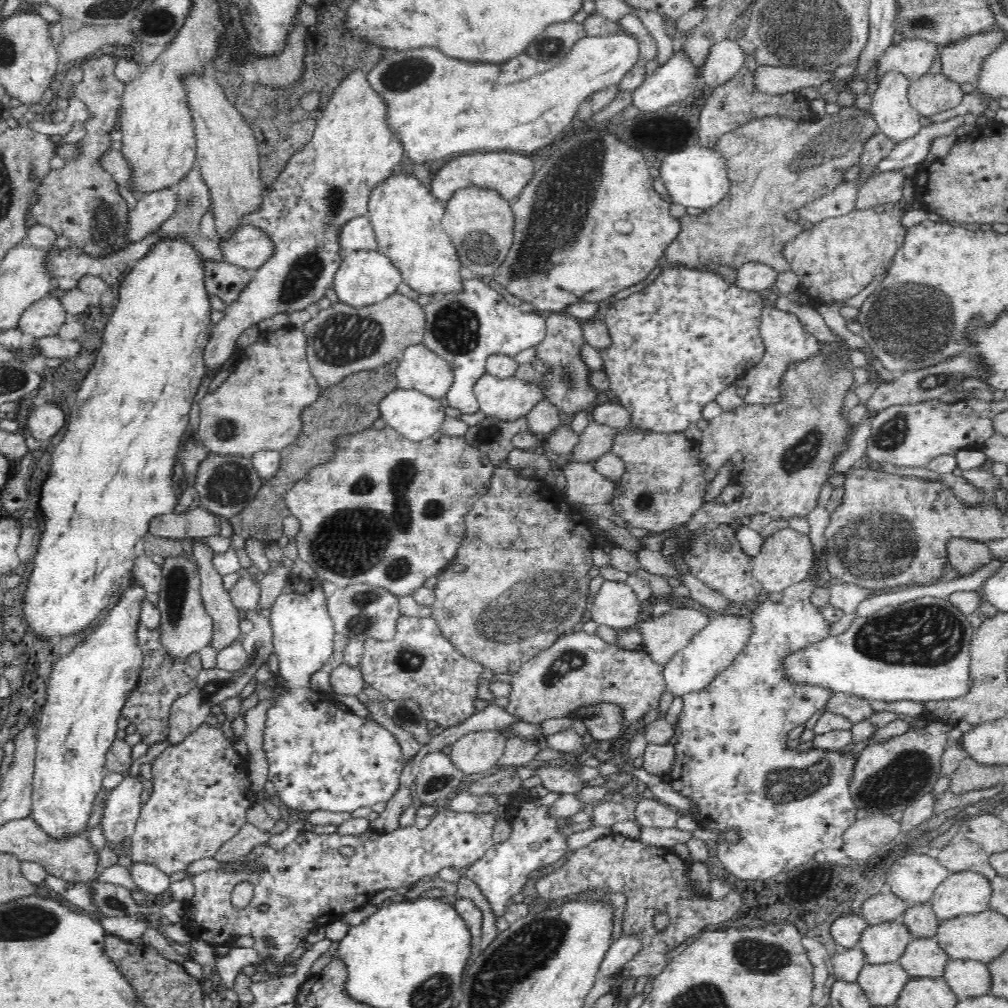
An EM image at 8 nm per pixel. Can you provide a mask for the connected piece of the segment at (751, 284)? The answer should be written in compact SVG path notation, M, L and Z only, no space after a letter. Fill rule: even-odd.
M764 261L745 262L736 270L736 285L754 292L760 292L775 284L779 275L770 263Z

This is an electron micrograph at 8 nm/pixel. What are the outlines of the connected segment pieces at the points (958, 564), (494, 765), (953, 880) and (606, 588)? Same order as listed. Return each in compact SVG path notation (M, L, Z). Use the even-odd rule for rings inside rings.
M952 538L947 545L949 564L961 575L972 575L994 559L985 542Z
M503 730L469 732L459 736L450 746L451 758L466 776L499 768L507 733Z
M969 870L950 872L935 888L931 909L943 921L958 915L986 911L991 897L991 881Z
M606 580L592 600L592 621L615 630L627 630L640 624L642 602L626 582Z

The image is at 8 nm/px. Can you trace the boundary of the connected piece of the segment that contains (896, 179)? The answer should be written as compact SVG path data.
M902 169L872 175L860 184L855 196L856 209L881 209L883 204L898 204L903 198L906 177Z

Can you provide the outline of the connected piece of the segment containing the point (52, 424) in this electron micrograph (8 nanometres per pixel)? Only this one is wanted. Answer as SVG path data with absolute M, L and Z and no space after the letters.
M35 401L31 414L26 420L26 428L34 440L48 440L60 432L65 423L60 406L48 402Z

